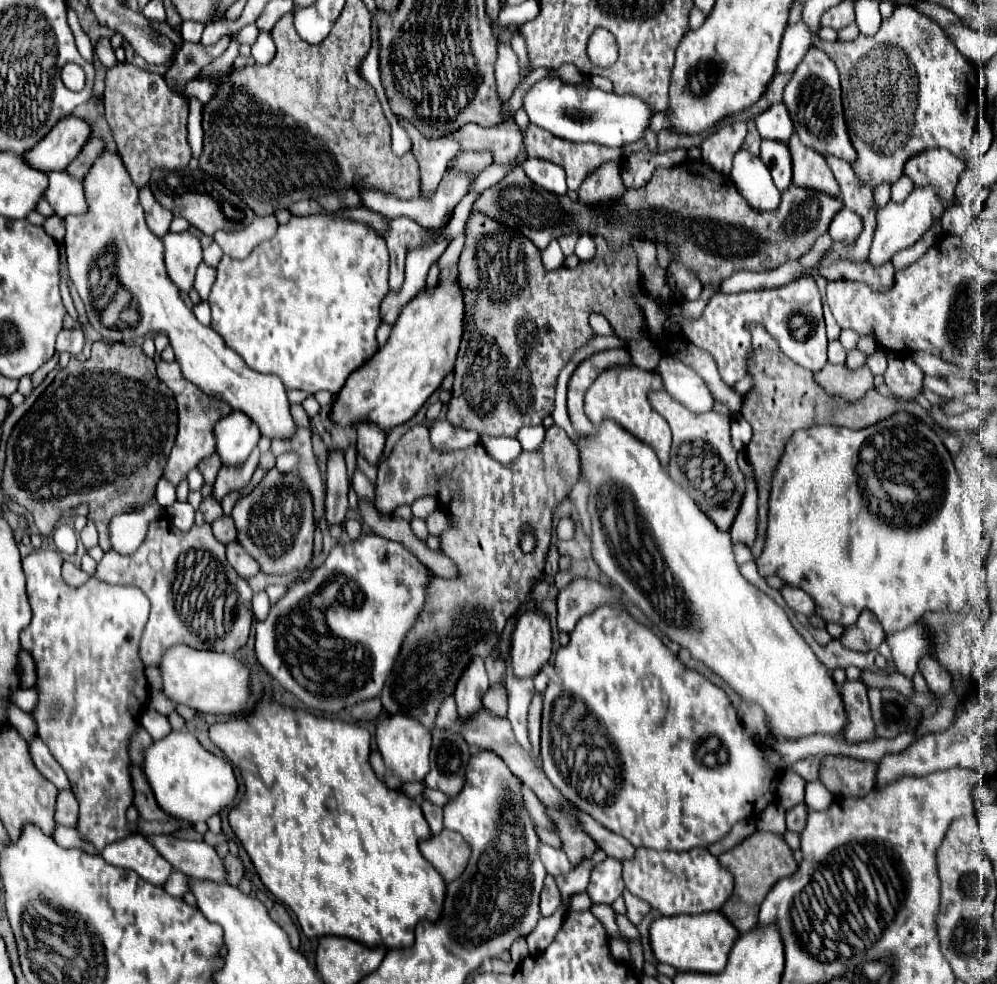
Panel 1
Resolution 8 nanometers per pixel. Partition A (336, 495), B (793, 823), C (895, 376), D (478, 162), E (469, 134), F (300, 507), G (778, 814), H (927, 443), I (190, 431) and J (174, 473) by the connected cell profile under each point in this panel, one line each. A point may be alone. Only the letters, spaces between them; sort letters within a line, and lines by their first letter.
A
B
C
D
E
F
G
H
I J

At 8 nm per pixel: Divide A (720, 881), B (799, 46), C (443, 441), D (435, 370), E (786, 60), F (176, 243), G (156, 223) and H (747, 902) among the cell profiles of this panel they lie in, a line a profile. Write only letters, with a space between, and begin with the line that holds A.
A
B E
C
D
F
G
H

